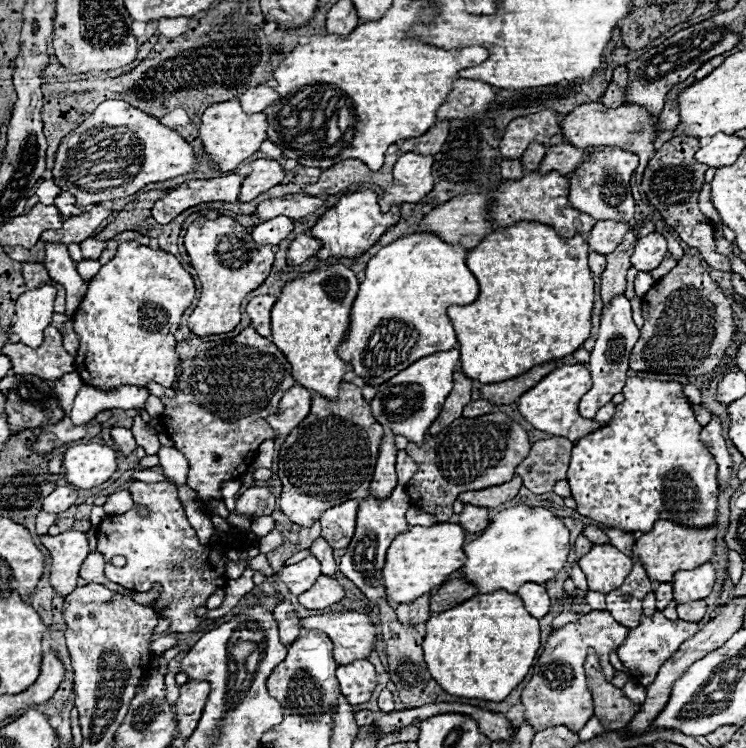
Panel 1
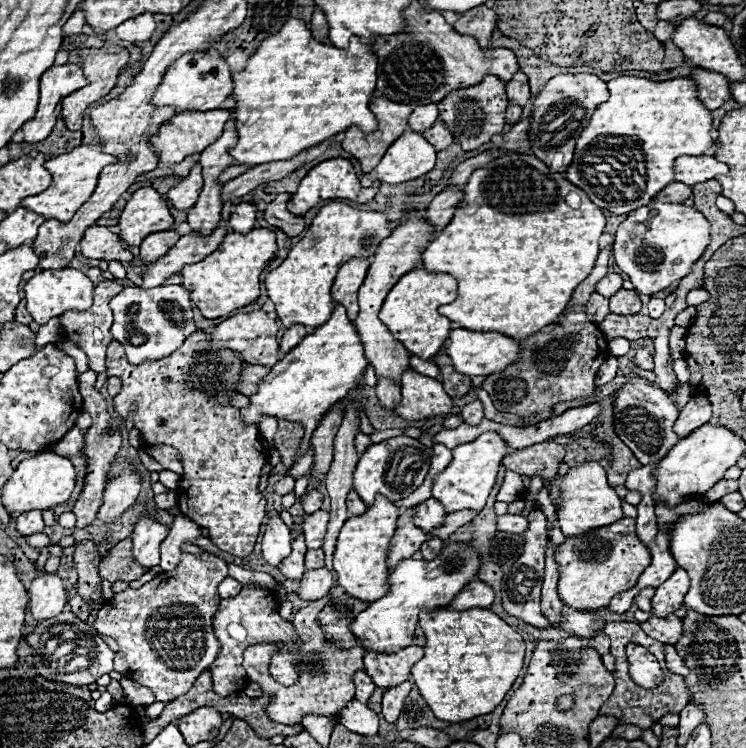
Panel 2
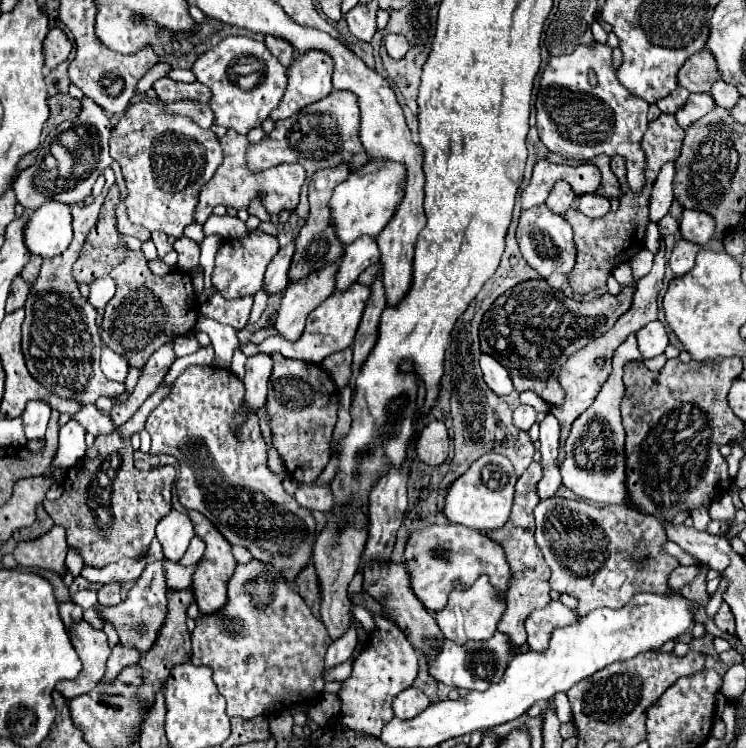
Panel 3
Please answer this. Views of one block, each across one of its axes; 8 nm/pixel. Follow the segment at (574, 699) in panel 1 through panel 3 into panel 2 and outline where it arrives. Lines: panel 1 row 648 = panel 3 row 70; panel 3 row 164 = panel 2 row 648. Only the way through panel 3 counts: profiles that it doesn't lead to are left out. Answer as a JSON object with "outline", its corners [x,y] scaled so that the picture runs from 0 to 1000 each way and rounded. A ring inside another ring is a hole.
{"outline":[[[842,861],[839,864],[839,880],[842,880],[842,896],[847,909],[858,917],[858,920],[879,920],[882,914],[887,914],[887,893],[882,888],[882,882],[863,866],[855,861]]]}

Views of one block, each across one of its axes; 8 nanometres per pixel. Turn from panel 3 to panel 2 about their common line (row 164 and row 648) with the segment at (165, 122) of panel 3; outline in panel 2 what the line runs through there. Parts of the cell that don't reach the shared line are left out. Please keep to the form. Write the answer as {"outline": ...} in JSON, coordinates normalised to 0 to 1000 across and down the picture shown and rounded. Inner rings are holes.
{"outline":[[[244,738],[241,754],[233,762],[212,767],[206,775],[196,778],[185,789],[172,786],[155,794],[150,802],[145,802],[131,818],[126,840],[134,848],[153,853],[161,864],[153,880],[153,896],[201,920],[212,939],[223,941],[249,928],[249,922],[255,922],[255,917],[260,914],[260,906],[265,906],[265,901],[271,901],[290,882],[295,872],[295,858],[284,848],[284,826],[295,805],[292,778],[298,778],[298,773],[303,770],[306,770],[303,751],[290,746],[287,741],[273,738],[271,743],[260,743],[260,741]]]}

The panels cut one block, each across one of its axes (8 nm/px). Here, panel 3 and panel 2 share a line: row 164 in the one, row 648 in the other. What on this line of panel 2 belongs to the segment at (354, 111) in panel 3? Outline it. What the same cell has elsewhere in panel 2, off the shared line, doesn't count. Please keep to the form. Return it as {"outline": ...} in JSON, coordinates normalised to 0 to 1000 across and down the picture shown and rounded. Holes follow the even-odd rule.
{"outline":[[[445,797],[421,802],[416,810],[402,813],[394,824],[394,840],[405,856],[405,869],[399,872],[399,901],[402,901],[399,914],[378,917],[359,901],[359,890],[362,890],[362,880],[365,880],[365,861],[340,861],[340,864],[332,864],[332,869],[327,872],[327,893],[332,898],[332,906],[338,912],[346,912],[351,917],[351,922],[365,928],[365,933],[367,933],[359,944],[359,957],[367,965],[402,968],[405,957],[410,957],[410,955],[432,955],[432,957],[442,957],[442,960],[453,963],[456,949],[475,933],[472,904],[475,904],[475,896],[488,896],[488,888],[485,888],[488,869],[485,869],[485,864],[456,869],[456,866],[445,864],[442,856],[429,842],[426,832],[424,832],[426,818],[432,816],[432,810],[437,810],[437,802],[442,802],[442,799]]]}

